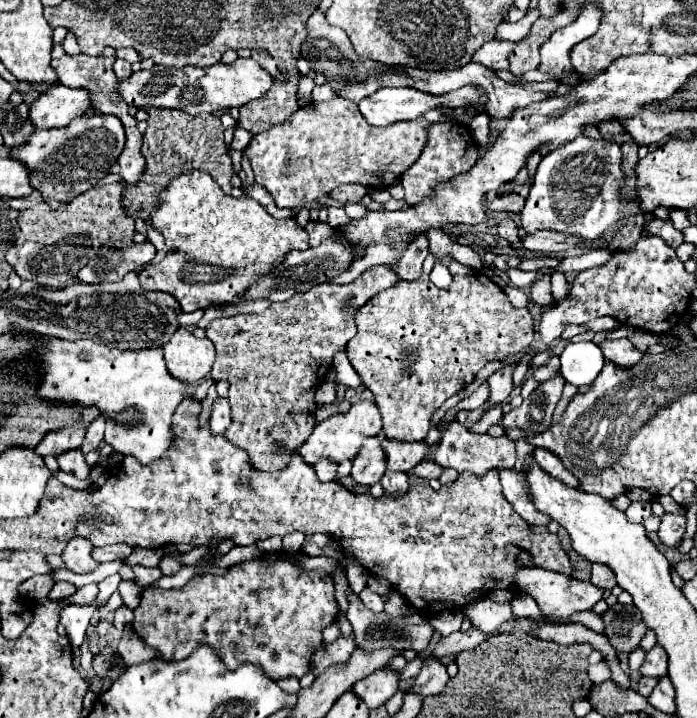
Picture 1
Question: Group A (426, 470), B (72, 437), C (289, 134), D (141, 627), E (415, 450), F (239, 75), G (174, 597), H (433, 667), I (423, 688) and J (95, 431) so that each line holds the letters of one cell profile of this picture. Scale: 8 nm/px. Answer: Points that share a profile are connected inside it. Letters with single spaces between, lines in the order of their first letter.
A
B
C
D G
E
F
H I
J

